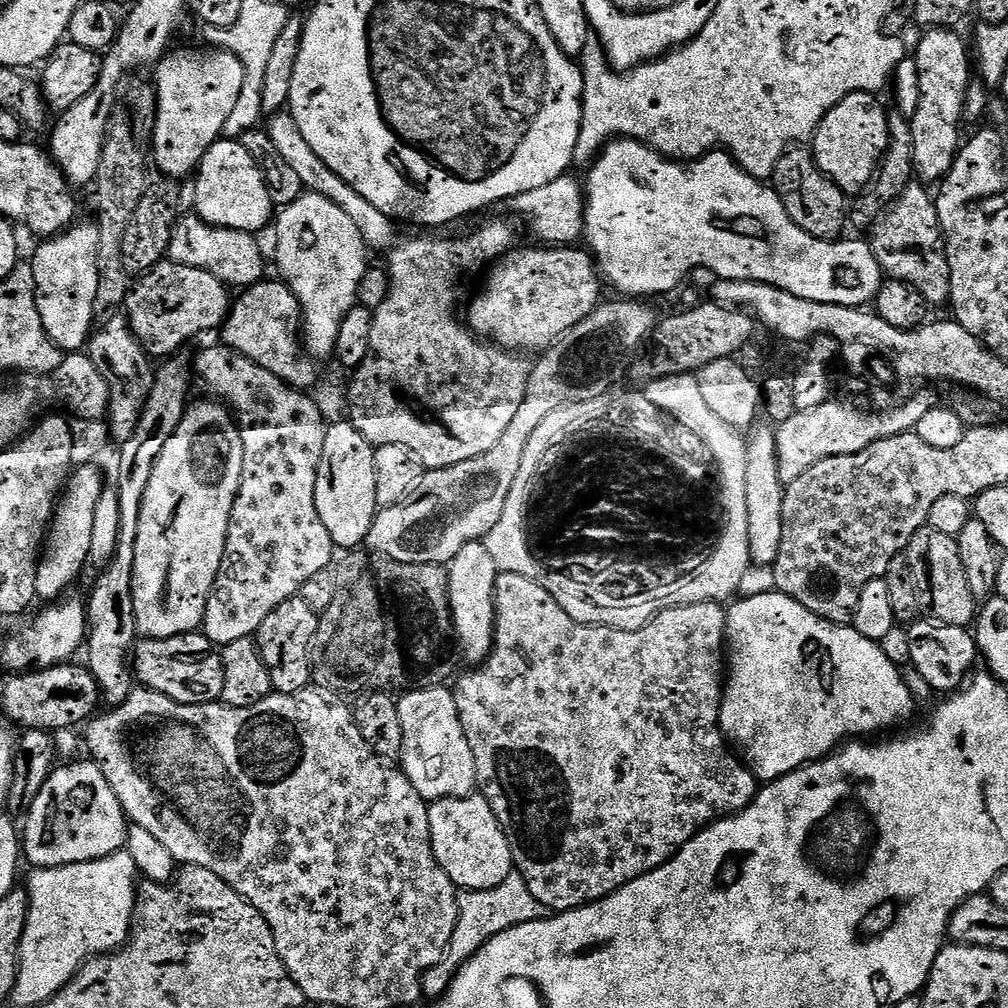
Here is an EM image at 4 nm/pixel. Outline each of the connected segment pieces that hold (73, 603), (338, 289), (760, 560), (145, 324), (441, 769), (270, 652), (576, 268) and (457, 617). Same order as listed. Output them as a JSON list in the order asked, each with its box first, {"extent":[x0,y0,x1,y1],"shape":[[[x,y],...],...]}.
[{"extent":[4,598,88,673],"shape":[[[64,598],[55,606],[44,609],[32,620],[32,625],[21,636],[16,636],[4,648],[4,664],[9,673],[54,667],[69,663],[75,652],[85,647],[88,634],[88,609],[85,601]]]},{"extent":[274,191,370,358],"shape":[[[305,191],[304,195],[290,206],[279,209],[274,220],[275,228],[276,268],[280,271],[279,279],[287,284],[300,303],[303,347],[313,358],[331,357],[336,350],[338,330],[342,330],[342,318],[346,318],[346,314],[350,314],[350,310],[357,307],[358,286],[370,267],[369,253],[364,247],[362,234],[358,234],[358,226],[354,226],[354,222],[342,210],[342,206],[338,206],[330,198],[310,191]]]},{"extent":[747,427,784,565],"shape":[[[770,427],[751,429],[747,437],[747,513],[750,518],[750,554],[753,565],[775,565],[782,546],[782,506],[784,505],[784,480],[776,457],[776,433]]]},{"extent":[126,262,233,358],"shape":[[[161,262],[149,272],[139,277],[140,285],[133,287],[128,293],[126,301],[126,315],[128,324],[140,340],[140,344],[153,358],[168,358],[183,346],[187,340],[200,336],[203,332],[212,332],[221,327],[228,319],[228,312],[232,309],[233,297],[227,284],[223,284],[214,274],[206,274],[206,270],[198,270],[190,266]]]},{"extent":[398,687,477,800],"shape":[[[447,687],[405,691],[398,700],[398,718],[402,718],[404,731],[404,749],[398,760],[406,778],[410,778],[414,790],[418,790],[424,800],[462,798],[477,791],[474,750],[470,750],[470,742],[466,742],[455,695]]]},{"extent":[255,595,320,695],"shape":[[[300,595],[290,597],[278,610],[262,622],[255,634],[256,645],[260,647],[262,660],[270,670],[273,689],[282,695],[294,695],[312,684],[312,649],[316,647],[316,635],[320,618],[317,612],[310,610]]]},{"extent":[466,247,602,354],"shape":[[[517,247],[499,257],[466,315],[481,337],[517,354],[543,353],[602,303],[598,265],[583,247],[536,247],[540,248]]]},{"extent":[448,542,496,666],"shape":[[[483,542],[462,546],[448,568],[448,593],[452,607],[452,623],[458,644],[464,647],[464,656],[479,666],[492,652],[496,635],[496,566],[494,558]]]}]

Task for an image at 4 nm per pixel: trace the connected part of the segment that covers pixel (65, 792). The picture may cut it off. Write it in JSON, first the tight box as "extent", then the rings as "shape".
{"extent":[22,762,130,868],"shape":[[[64,762],[53,768],[46,786],[42,786],[26,813],[28,825],[23,825],[22,828],[22,852],[27,863],[29,860],[36,868],[57,868],[67,864],[101,860],[113,856],[127,845],[130,821],[124,815],[124,808],[110,782],[104,777],[104,772],[95,762],[76,763],[80,762]]]}

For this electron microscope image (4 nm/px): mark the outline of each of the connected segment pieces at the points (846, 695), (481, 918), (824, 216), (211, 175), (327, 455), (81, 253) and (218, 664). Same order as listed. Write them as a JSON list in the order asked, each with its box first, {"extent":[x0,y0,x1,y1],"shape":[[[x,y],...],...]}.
[{"extent":[720,590,912,781],"shape":[[[775,590],[758,594],[757,597],[737,599],[731,607],[727,609],[726,683],[724,697],[720,703],[720,729],[724,731],[724,739],[729,745],[735,746],[742,753],[743,759],[750,765],[757,781],[774,781],[780,776],[803,768],[805,764],[823,760],[825,756],[837,751],[849,738],[872,738],[875,737],[872,736],[875,732],[884,732],[887,728],[892,728],[895,724],[911,718],[912,692],[908,689],[903,674],[896,669],[895,662],[880,649],[883,647],[877,641],[858,634],[851,626],[829,624],[827,620],[821,620],[813,612],[794,602],[794,598]]]},{"extent":[422,870,549,1000],"shape":[[[515,870],[490,890],[461,891],[458,895],[458,922],[454,926],[454,938],[450,938],[450,946],[442,962],[426,970],[422,978],[424,996],[430,1000],[441,998],[450,986],[450,982],[458,974],[458,970],[479,948],[486,946],[490,938],[514,926],[522,926],[526,922],[547,920],[549,915],[549,908],[542,906],[542,902],[538,902],[538,898],[530,894],[530,886],[526,886],[522,874]]]},{"extent":[771,146,850,240],"shape":[[[796,146],[784,153],[784,157],[776,163],[776,168],[772,171],[771,187],[776,189],[778,198],[782,202],[782,206],[786,206],[790,218],[802,230],[806,230],[806,234],[819,240],[839,240],[845,235],[844,224],[846,228],[846,221],[850,216],[850,204],[846,199],[846,193],[820,169],[816,164],[816,157],[812,155],[811,151],[804,149],[803,152],[802,149],[803,147]]]},{"extent":[195,139,274,234],"shape":[[[218,139],[210,146],[208,153],[202,158],[200,167],[195,173],[196,208],[198,215],[207,222],[219,228],[242,230],[260,234],[264,227],[274,220],[274,205],[264,176],[256,160],[242,146],[239,140]]]},{"extent":[314,422,378,549],"shape":[[[351,422],[328,428],[318,478],[314,482],[314,506],[318,506],[318,518],[322,526],[326,526],[337,549],[359,549],[370,534],[370,526],[378,511],[375,457],[374,445]]]},{"extent":[30,222,98,354],"shape":[[[77,222],[41,244],[44,245],[30,257],[38,314],[42,314],[46,334],[50,334],[61,352],[76,354],[87,345],[94,331],[92,319],[98,316],[98,226],[95,222]]]},{"extent":[132,631,224,704],"shape":[[[199,631],[161,640],[141,639],[134,649],[132,666],[135,679],[143,687],[166,694],[179,704],[215,704],[224,694],[224,657]]]}]

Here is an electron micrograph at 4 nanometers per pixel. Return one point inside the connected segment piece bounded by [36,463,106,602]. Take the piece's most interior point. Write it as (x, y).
(66, 548)

